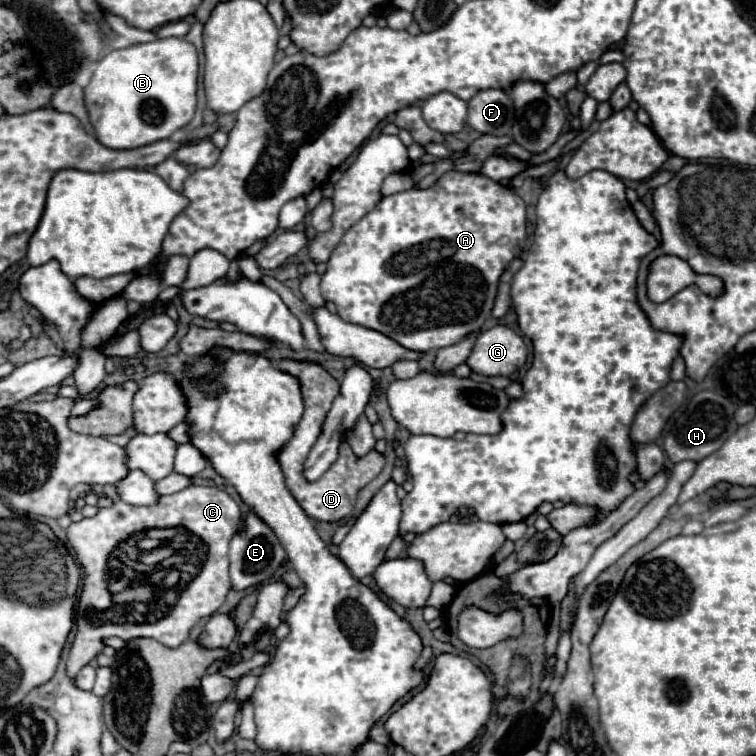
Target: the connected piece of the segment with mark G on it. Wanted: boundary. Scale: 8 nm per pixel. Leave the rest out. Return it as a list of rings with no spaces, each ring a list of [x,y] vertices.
[[[493,326],[491,330],[481,332],[477,336],[471,356],[467,358],[467,364],[471,366],[471,370],[483,376],[511,376],[515,370],[523,368],[525,362],[527,362],[527,346],[523,338],[507,326]]]

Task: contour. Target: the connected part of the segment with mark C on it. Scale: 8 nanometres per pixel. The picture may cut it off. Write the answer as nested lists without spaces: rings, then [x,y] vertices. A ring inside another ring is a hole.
[[[189,486],[177,494],[159,498],[153,506],[131,506],[123,500],[115,498],[113,506],[99,510],[93,518],[83,518],[77,524],[71,524],[67,528],[67,540],[69,546],[75,552],[75,558],[79,566],[83,566],[83,592],[77,604],[77,632],[69,650],[67,658],[67,674],[75,678],[75,674],[89,664],[105,646],[105,636],[117,636],[123,640],[133,640],[139,636],[155,638],[157,642],[177,648],[189,638],[191,628],[201,622],[203,618],[209,618],[215,614],[221,604],[225,602],[225,596],[231,588],[229,582],[229,542],[237,534],[237,524],[241,520],[241,510],[237,502],[223,490],[213,486]],[[183,526],[185,530],[193,532],[203,540],[203,552],[191,554],[191,562],[197,568],[197,574],[187,584],[187,588],[179,594],[177,602],[169,606],[169,612],[163,612],[155,608],[155,602],[141,600],[141,596],[121,596],[109,592],[109,578],[107,578],[107,560],[109,554],[115,550],[115,546],[123,540],[127,540],[133,532],[143,532],[149,528],[177,528]]]

